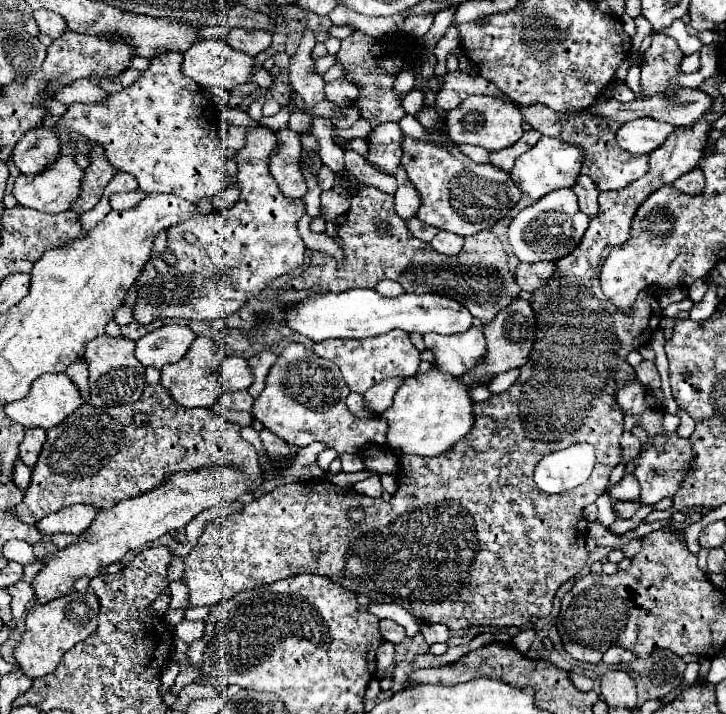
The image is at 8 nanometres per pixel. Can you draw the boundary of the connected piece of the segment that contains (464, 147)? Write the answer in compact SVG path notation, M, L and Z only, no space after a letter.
M460 144L458 146L458 150L464 154L464 156L468 156L470 160L474 160L474 162L488 162L488 150L484 150L484 148L476 148L476 146L468 146L468 144Z

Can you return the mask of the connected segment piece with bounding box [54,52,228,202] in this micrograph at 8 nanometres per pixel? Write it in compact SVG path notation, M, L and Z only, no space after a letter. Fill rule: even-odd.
M168 52L152 58L148 70L142 72L136 84L124 88L118 94L112 94L102 104L72 104L70 110L62 116L54 130L82 130L88 132L88 140L102 146L108 162L124 172L136 176L140 190L148 194L176 194L188 202L200 202L202 198L212 198L216 192L224 190L228 184L226 172L226 152L220 148L218 140L218 122L214 120L214 106L210 100L204 100L204 92L192 78L186 78L180 70L182 54Z

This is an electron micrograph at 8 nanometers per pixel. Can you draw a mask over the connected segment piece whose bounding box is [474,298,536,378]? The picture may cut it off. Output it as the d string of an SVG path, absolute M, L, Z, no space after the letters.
M514 300L512 306L502 310L488 326L486 326L486 344L488 344L488 356L486 362L476 366L474 378L480 378L484 374L500 374L514 368L522 368L530 356L532 344L534 344L534 330L536 330L536 318L530 302L526 300Z

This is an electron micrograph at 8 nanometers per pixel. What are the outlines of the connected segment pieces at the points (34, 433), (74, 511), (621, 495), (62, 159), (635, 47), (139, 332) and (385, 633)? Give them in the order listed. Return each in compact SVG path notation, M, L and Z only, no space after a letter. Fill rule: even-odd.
M26 428L26 438L24 438L22 446L20 446L20 460L28 468L34 468L44 440L46 440L46 430L42 430L42 428Z
M88 504L68 506L60 512L54 512L46 518L42 518L42 522L38 522L38 530L42 530L44 536L56 534L56 532L66 532L66 534L78 536L90 526L96 512L98 510L94 510L94 506L88 506Z
M626 474L612 490L612 498L620 502L632 502L634 498L638 498L638 494L640 494L640 486L634 474Z
M62 142L58 158L46 166L44 172L36 176L18 176L14 182L14 198L18 200L20 206L34 208L40 212L66 212L70 210L72 202L78 198L80 188L82 188L82 176L84 170L76 164L76 144L74 142Z
M641 14L635 19L637 34L632 38L632 56L638 56L642 41L647 35L652 34L650 23Z
M134 321L132 324L128 324L128 326L122 326L122 336L126 336L126 338L129 338L130 340L137 341L147 333L154 331L159 324L160 322L152 322L151 324L144 326Z
M380 620L380 634L382 634L384 640L388 640L388 642L392 642L392 644L400 644L400 642L406 638L404 628L398 626L398 624L392 622L392 620Z

